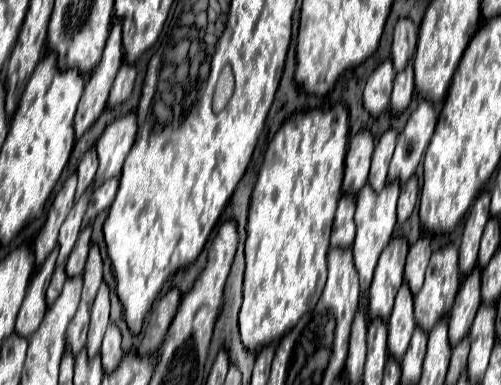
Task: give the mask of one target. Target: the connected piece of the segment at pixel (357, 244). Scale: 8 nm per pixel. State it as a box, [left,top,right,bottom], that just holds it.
[353,180,399,294]

